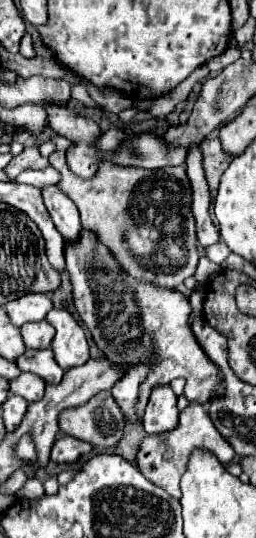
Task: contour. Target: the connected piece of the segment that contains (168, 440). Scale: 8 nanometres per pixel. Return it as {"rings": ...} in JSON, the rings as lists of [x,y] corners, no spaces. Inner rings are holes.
{"rings":[[[194,404],[194,406],[188,406],[186,410],[182,410],[180,424],[176,430],[166,432],[166,434],[158,434],[158,436],[146,436],[140,444],[138,468],[150,482],[164,488],[170,496],[180,498],[180,478],[186,472],[188,458],[194,450],[212,452],[222,464],[228,464],[236,458],[234,448],[218,434],[218,430],[214,428],[214,424],[212,424],[210,416],[206,414],[206,410],[202,408],[202,404]]]}

